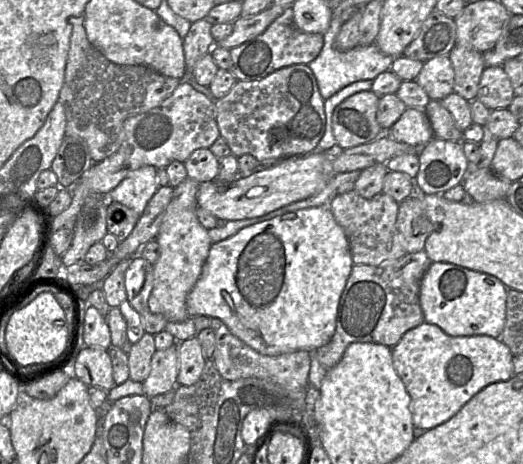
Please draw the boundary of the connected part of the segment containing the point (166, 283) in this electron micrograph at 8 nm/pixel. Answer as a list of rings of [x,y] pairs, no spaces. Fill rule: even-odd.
[[[186,178],[174,188],[156,236],[160,255],[153,264],[154,281],[148,305],[153,313],[162,315],[168,322],[181,322],[190,318],[186,310],[186,298],[196,284],[213,244],[208,230],[200,224],[196,215],[199,184]]]

